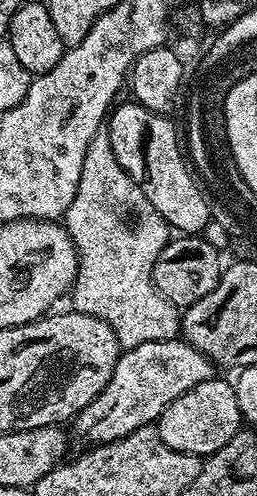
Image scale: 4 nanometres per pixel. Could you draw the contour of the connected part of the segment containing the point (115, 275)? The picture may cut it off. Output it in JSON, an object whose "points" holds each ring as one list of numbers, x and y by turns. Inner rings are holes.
{"points":[[99,132,89,143,89,147,85,151,85,163,81,167,81,179,79,180,79,194,73,199,73,203,69,203,69,211,65,218,65,228,69,236,71,236,71,242,75,245,75,254,79,256,79,270,75,276,75,284,69,290,69,298,71,297,70,308,74,312,88,313,105,323,109,323,109,327,113,327,113,335,117,335,120,350,136,349,141,347,141,343,173,341,180,336,180,306,169,303,169,299,165,299,165,295,161,295,153,283,153,263,157,263,157,255,161,255,161,251,167,246,167,242,172,240,173,230,167,224,167,220,153,207,153,203,149,203,149,199,145,199,145,195,138,183,123,170,121,163,117,163,117,159,113,155,111,140,107,137,106,132]]}

